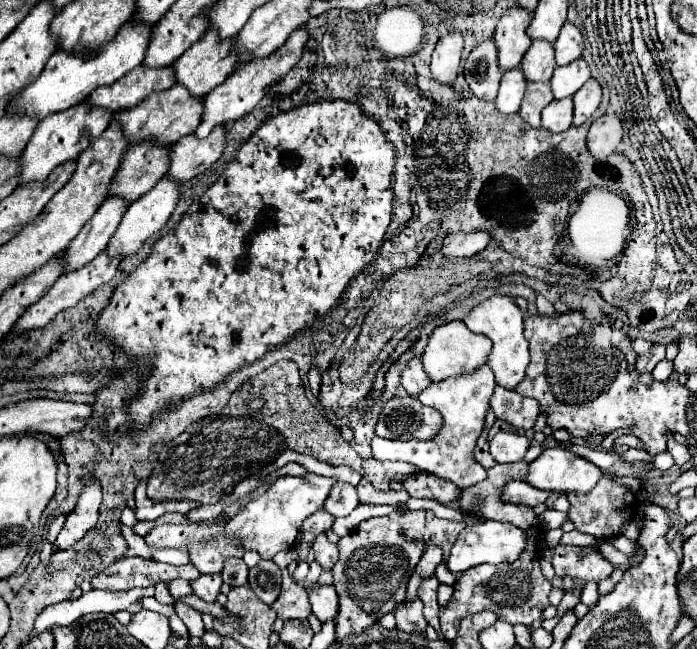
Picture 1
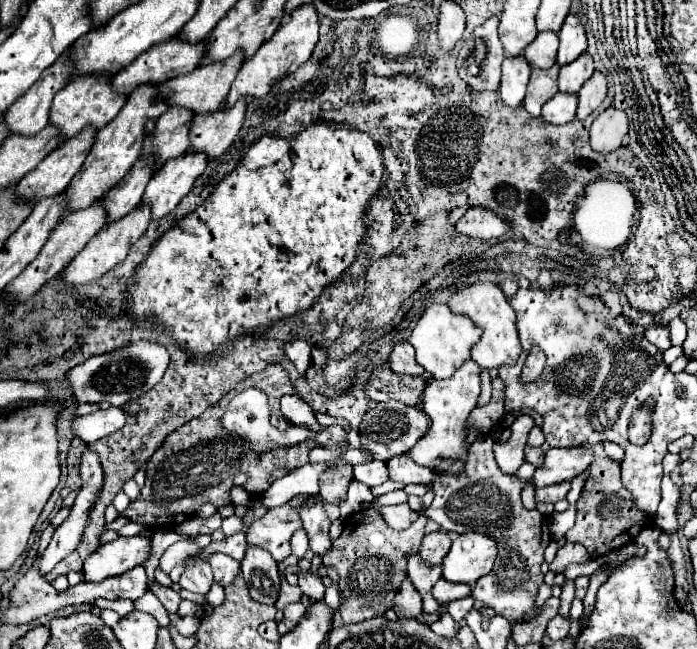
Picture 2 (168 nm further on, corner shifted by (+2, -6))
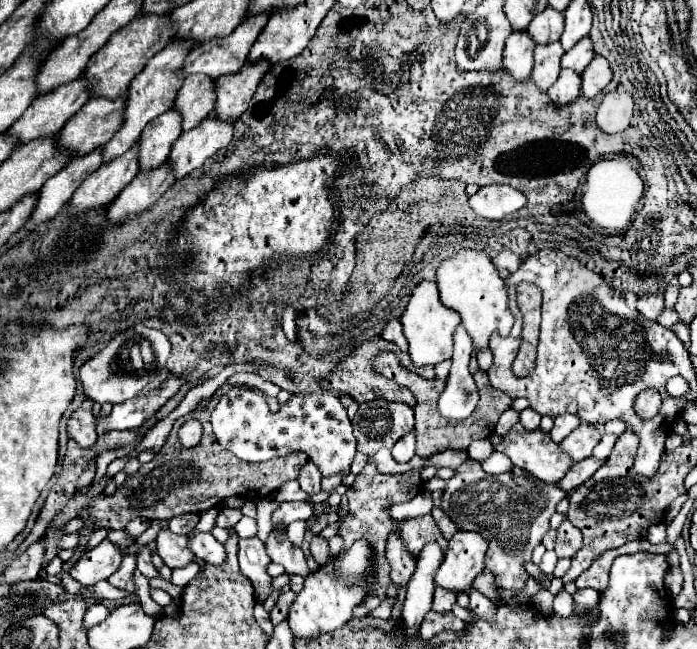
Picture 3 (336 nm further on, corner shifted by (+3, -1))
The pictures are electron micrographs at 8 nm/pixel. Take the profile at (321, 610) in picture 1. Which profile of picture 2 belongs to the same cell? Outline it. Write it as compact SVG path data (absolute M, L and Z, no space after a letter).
M298 570L298 586L300 586L300 590L304 594L308 594L308 598L312 602L324 600L324 584L322 584L322 580L320 580L318 574L314 574L310 570L308 572Z

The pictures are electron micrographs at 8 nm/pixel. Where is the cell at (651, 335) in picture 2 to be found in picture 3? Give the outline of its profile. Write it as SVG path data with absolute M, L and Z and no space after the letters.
M657 293L653 297L639 297L637 299L637 311L647 319L647 321L657 321L663 313L663 295Z

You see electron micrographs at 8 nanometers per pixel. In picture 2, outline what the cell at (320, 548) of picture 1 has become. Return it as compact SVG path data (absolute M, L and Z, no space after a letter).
M316 494L314 506L302 508L300 518L302 518L302 524L304 524L306 532L308 532L310 548L314 552L318 552L318 554L326 554L326 550L330 550L330 542L332 542L330 536L328 536L332 520L324 512L324 502L322 502L322 498L318 494Z

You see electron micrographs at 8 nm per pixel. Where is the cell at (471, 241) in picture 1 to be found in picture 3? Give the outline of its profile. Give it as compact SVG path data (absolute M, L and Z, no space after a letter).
M509 185L481 187L473 197L469 197L469 205L475 215L489 221L503 221L505 217L517 213L525 203L525 195Z

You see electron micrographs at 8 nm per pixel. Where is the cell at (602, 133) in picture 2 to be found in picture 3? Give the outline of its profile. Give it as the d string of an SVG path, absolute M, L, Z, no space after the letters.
M611 91L605 95L603 103L597 109L597 127L607 133L615 135L629 127L633 115L633 99L625 91Z

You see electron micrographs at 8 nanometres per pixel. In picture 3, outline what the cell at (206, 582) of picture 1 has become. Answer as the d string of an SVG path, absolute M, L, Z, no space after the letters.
M161 529L157 535L157 553L171 569L181 569L195 561L193 551L189 549L187 535L175 535L169 529Z

